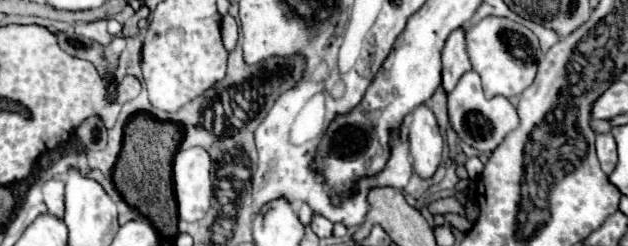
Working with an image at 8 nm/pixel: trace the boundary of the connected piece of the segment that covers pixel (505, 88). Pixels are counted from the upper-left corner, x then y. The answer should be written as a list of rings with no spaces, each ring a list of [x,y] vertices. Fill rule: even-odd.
[[[487,16],[479,20],[467,34],[467,56],[471,68],[481,76],[483,92],[487,98],[493,96],[517,96],[525,88],[529,88],[535,80],[537,72],[537,56],[539,56],[539,40],[537,36],[509,18]]]

